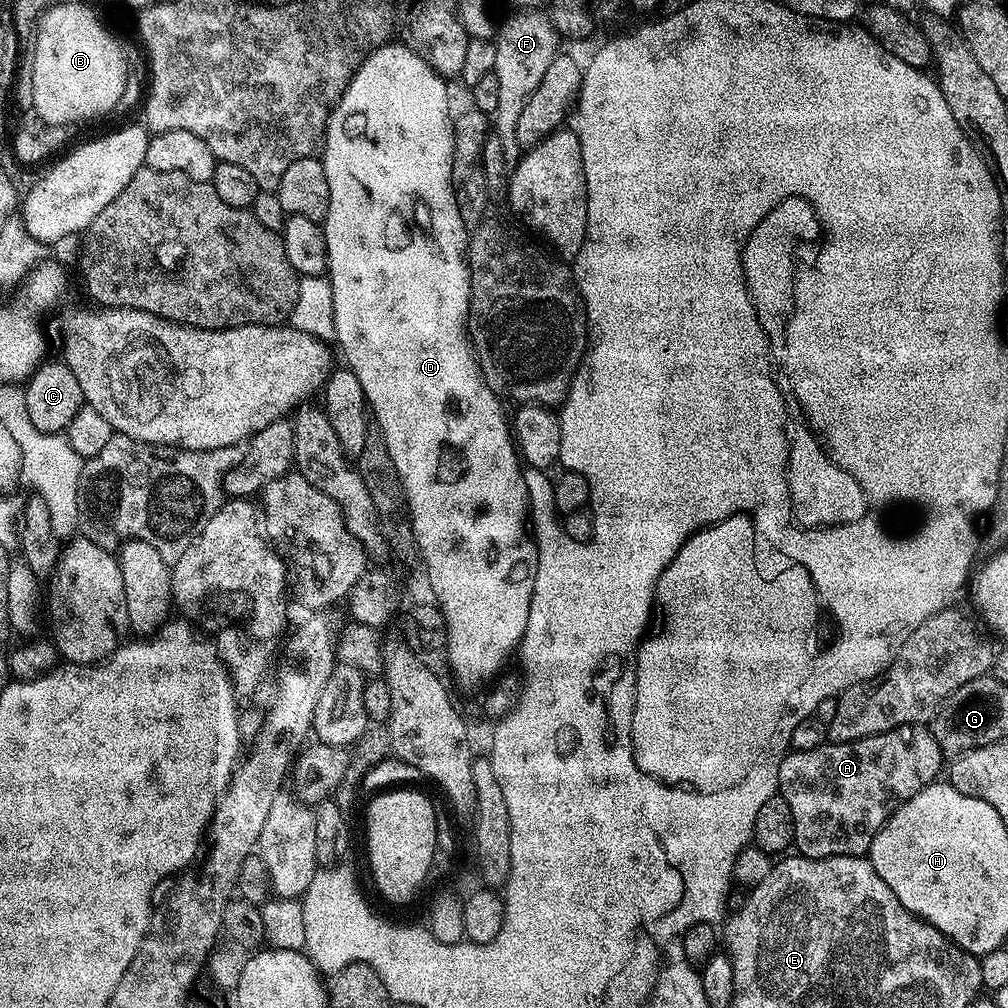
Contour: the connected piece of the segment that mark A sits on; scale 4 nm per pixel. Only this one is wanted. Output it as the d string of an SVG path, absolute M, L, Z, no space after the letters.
M924 726L895 728L877 736L867 736L849 744L831 742L818 746L818 750L789 751L778 770L778 794L786 798L790 814L794 814L794 848L806 858L821 860L831 856L867 857L870 846L884 821L898 805L904 804L918 790L937 783L945 767L946 757L931 731Z

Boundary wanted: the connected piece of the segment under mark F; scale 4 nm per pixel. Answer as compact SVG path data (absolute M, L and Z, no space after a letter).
M524 10L520 16L512 16L500 28L500 33L494 36L496 53L494 54L495 74L498 78L498 110L494 114L494 135L502 142L502 162L509 174L518 166L522 149L516 143L518 134L518 118L530 102L530 94L538 90L542 77L546 74L550 62L561 51L561 37L552 26L547 15L539 16L536 10Z

